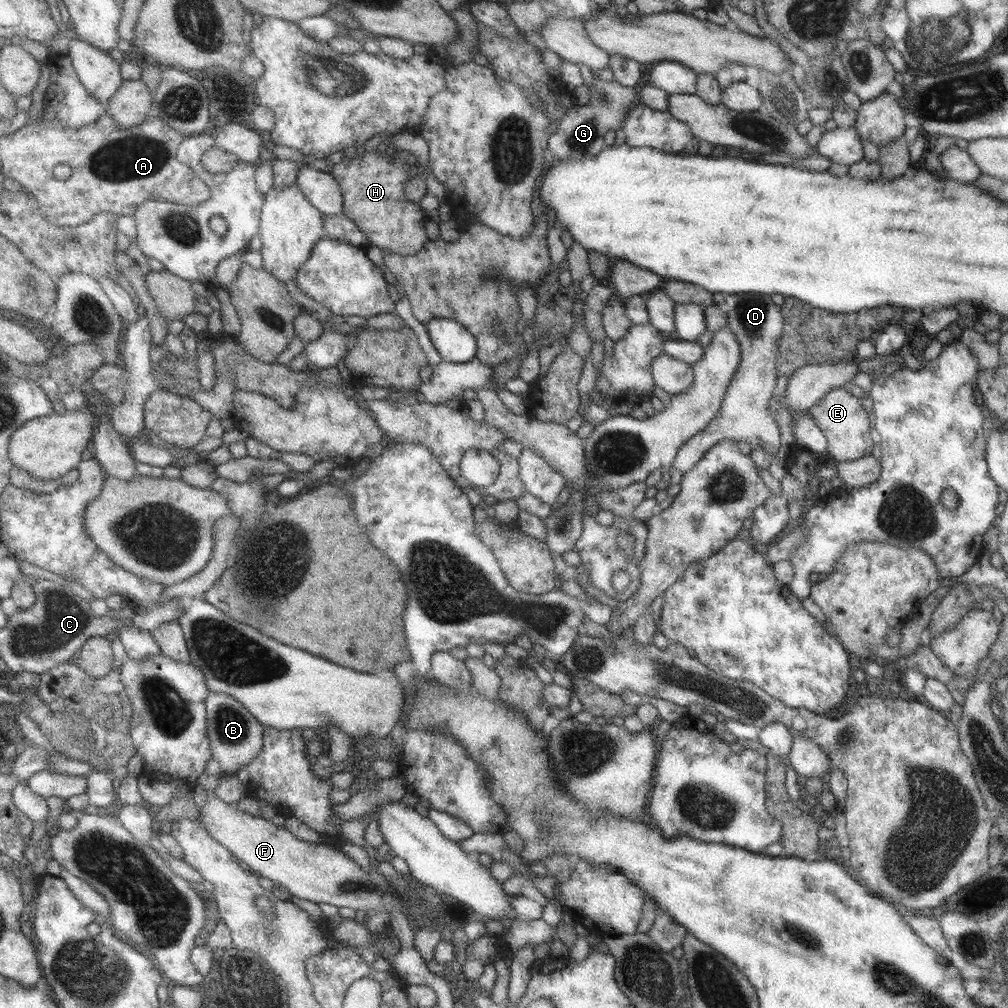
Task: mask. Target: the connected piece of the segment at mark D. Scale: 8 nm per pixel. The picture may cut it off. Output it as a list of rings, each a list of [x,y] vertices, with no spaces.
[[[743,293],[725,295],[721,308],[726,313],[726,326],[738,342],[740,361],[735,372],[730,376],[718,413],[700,432],[679,447],[671,466],[679,470],[681,476],[702,457],[702,454],[705,454],[710,446],[721,440],[745,440],[745,442],[767,446],[764,452],[768,458],[775,454],[781,440],[778,424],[768,411],[778,377],[776,358],[778,340],[782,335],[784,323],[780,309],[767,295]]]

